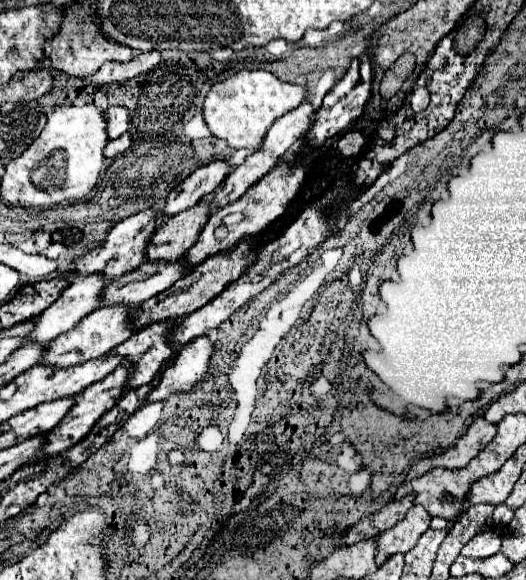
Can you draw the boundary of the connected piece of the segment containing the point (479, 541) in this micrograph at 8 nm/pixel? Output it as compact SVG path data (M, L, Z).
M489 531L489 533L475 535L461 549L461 555L471 557L471 559L485 559L485 557L491 557L491 555L499 553L499 549L501 549L501 537L497 533L493 533L493 531Z

